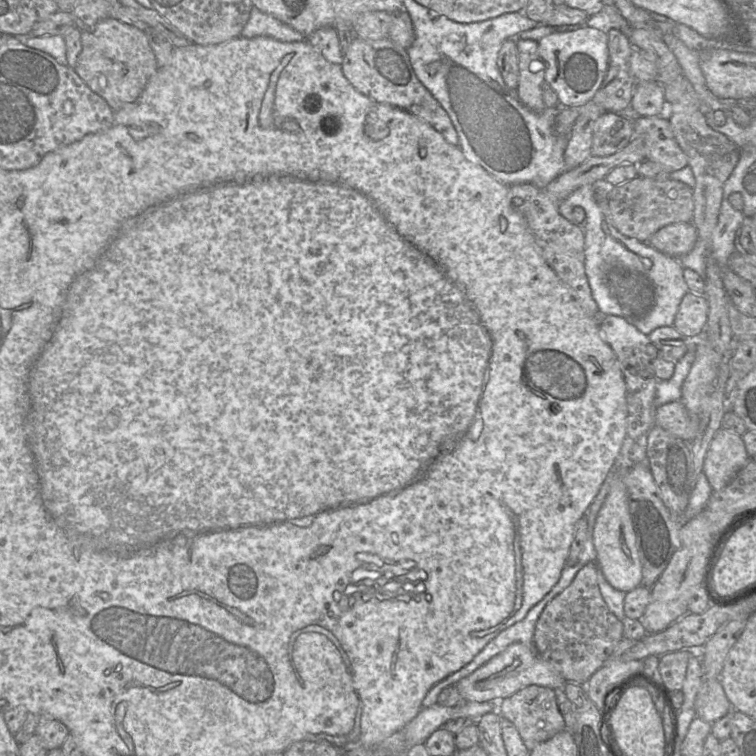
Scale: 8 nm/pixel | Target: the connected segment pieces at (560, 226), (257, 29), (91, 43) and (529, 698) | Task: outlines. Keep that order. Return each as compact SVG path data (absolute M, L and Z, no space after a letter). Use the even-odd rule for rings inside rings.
M634 136L630 143L611 156L591 155L578 167L566 170L547 186L540 188L531 183L510 185L512 208L526 220L541 253L562 282L573 292L575 299L591 317L600 316L599 308L592 296L585 271L585 236L581 226L568 221L559 212L561 202L581 186L601 185L608 173L622 164L640 164L646 160L646 147L642 137Z
M254 6L251 10L249 20L241 32L241 36L245 38L267 36L288 43L306 40L306 37L300 32L275 17L263 13Z
M106 18L93 31L81 31L81 43L82 50L73 69L114 112L134 102L159 68L147 34L118 19Z
M531 684L507 698L493 701L496 702L498 707L498 714L515 725L529 751L539 743L566 729L557 705L554 689Z

